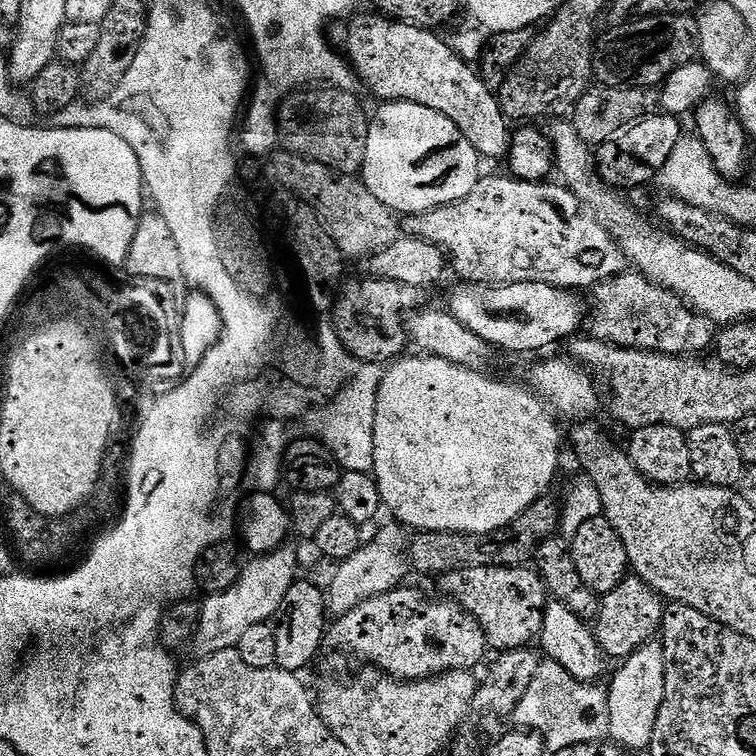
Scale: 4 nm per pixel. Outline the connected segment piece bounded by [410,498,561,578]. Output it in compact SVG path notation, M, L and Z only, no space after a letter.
M548 498L534 502L514 522L504 528L494 530L490 534L458 534L457 532L421 532L413 535L410 540L410 564L424 576L439 578L448 572L457 572L467 568L522 568L533 559L536 548L546 540L553 539L561 527L560 513L554 510Z

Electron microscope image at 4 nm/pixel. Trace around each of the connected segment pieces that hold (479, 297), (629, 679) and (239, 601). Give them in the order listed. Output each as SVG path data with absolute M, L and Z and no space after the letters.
M538 282L517 284L457 283L457 288L448 296L447 311L454 319L474 330L493 349L504 352L544 352L555 346L559 340L571 341L577 335L580 324L585 323L586 308L580 305L575 291L555 288Z
M649 642L619 665L612 688L607 689L609 704L608 735L625 750L640 752L651 749L654 722L662 706L666 678L664 677L664 650L659 643Z
M288 546L276 548L273 552L265 552L252 558L252 561L245 563L240 570L238 582L234 586L227 588L225 592L217 592L207 597L208 601L203 601L200 610L200 624L196 627L194 645L200 651L201 657L212 656L216 652L221 652L227 648L235 648L236 643L250 630L250 626L269 623L275 617L276 611L282 606L282 598L286 598L286 590L296 583L298 573L296 573L296 552Z

